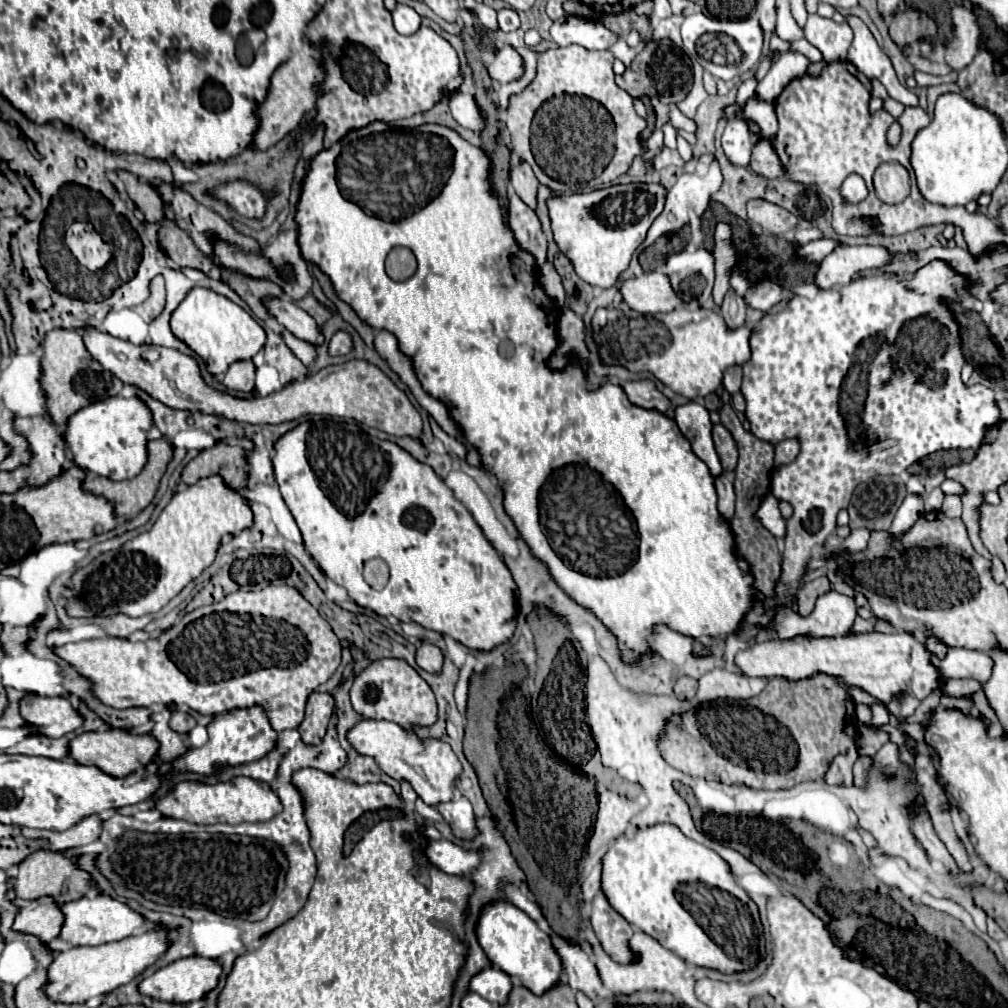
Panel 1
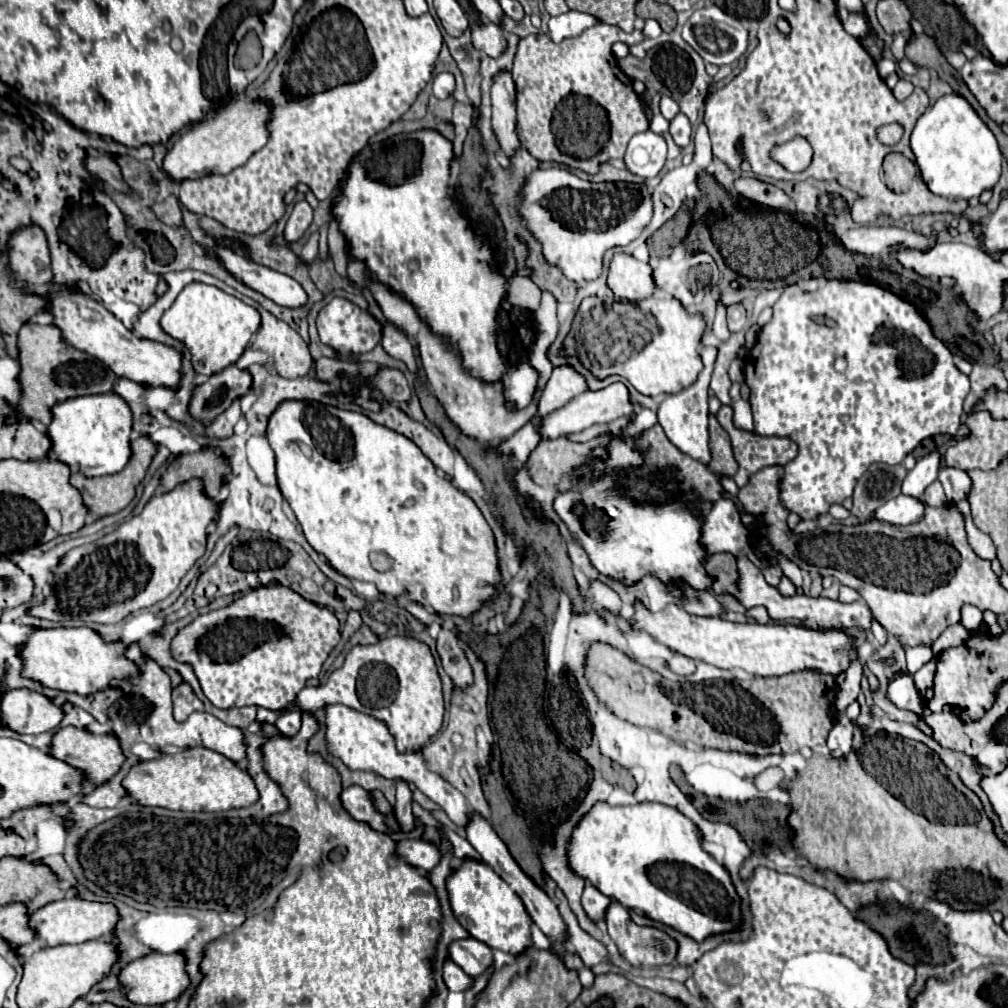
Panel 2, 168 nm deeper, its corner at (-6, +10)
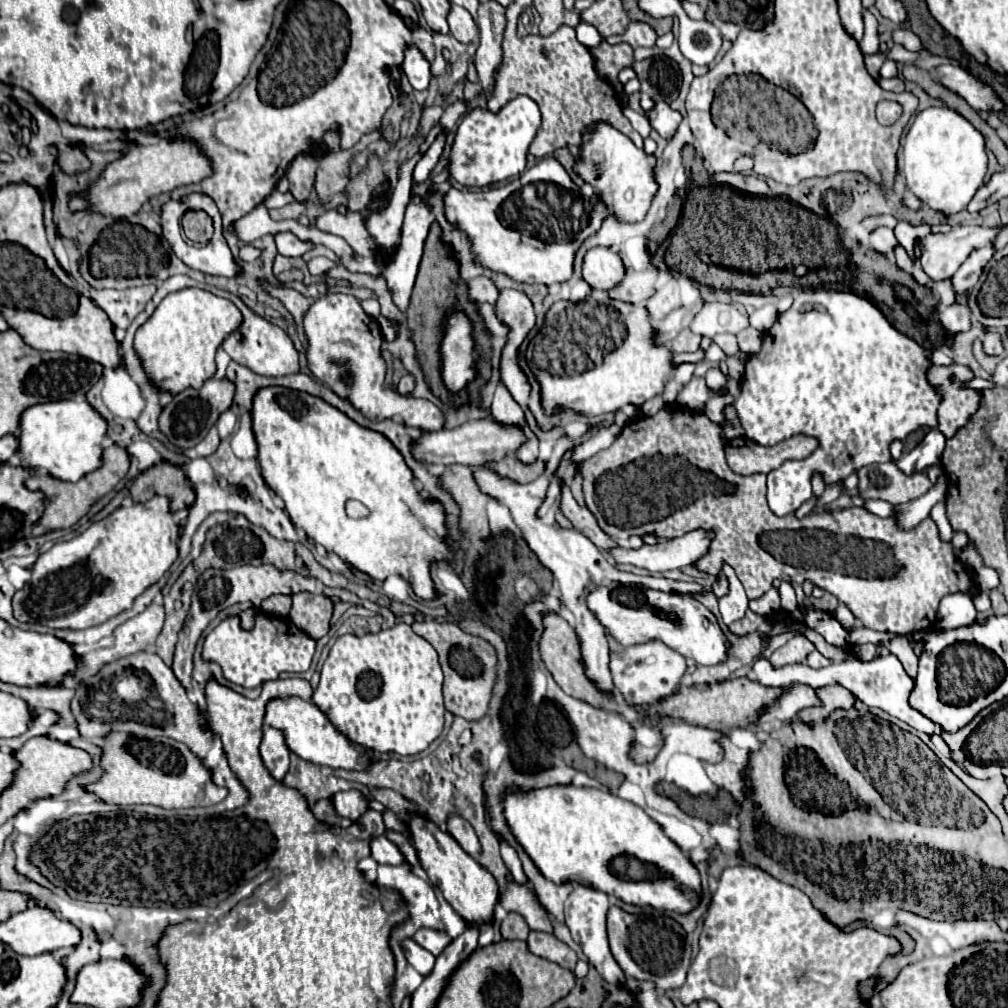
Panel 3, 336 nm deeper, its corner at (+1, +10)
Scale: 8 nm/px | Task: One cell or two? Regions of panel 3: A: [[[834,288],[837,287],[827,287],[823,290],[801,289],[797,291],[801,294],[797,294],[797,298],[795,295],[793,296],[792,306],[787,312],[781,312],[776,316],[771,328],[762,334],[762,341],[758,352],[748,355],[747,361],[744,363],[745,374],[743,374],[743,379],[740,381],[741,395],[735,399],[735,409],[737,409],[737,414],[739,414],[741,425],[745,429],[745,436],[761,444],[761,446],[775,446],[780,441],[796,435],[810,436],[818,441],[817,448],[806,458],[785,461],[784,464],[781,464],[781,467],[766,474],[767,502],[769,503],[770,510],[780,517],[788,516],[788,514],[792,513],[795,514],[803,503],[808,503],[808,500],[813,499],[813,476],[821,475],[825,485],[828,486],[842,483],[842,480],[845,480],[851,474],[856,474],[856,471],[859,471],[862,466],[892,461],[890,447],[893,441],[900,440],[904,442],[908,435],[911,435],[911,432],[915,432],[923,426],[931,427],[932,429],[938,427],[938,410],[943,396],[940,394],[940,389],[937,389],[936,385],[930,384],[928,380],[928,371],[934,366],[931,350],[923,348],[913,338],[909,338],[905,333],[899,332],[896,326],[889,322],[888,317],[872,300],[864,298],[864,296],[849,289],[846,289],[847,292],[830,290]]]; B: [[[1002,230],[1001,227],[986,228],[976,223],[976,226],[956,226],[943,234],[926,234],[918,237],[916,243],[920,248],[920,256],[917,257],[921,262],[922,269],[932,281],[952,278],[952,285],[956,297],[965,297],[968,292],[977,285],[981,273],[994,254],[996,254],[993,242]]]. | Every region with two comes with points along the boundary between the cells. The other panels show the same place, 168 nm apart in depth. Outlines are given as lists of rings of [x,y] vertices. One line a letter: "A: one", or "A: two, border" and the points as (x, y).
A: one
B: two, border (992, 243), (976, 247), (960, 264), (952, 274), (952, 277)

